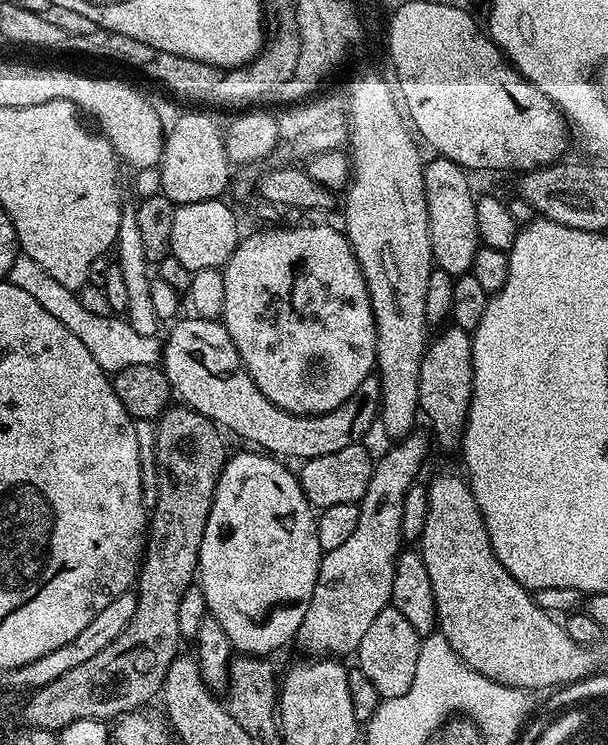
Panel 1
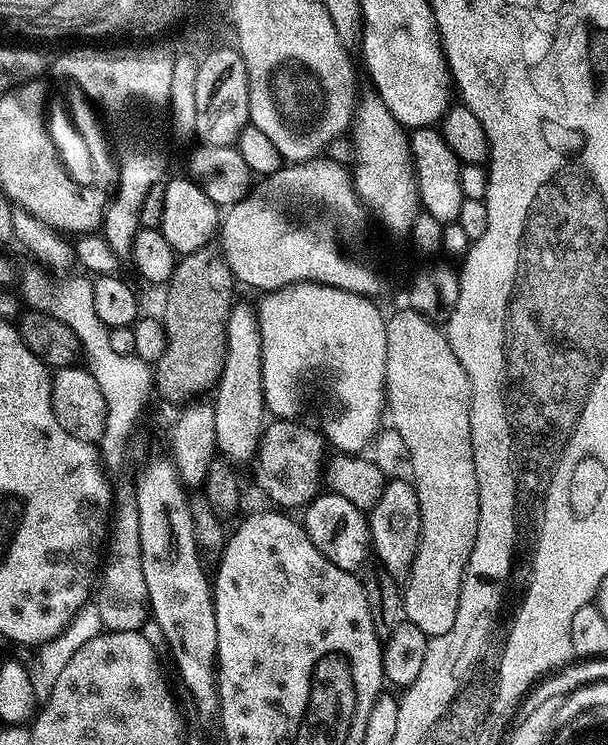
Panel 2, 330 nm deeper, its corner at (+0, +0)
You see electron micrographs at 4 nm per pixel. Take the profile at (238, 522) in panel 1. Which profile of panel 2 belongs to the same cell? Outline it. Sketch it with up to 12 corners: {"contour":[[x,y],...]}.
{"contour":[[233,303],[214,389],[216,447],[255,457],[266,427],[255,311]]}

